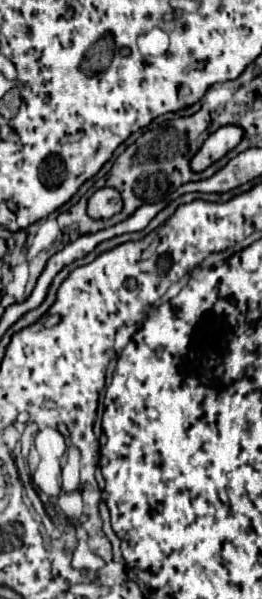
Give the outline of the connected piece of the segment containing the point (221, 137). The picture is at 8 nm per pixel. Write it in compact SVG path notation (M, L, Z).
M222 126L214 134L210 134L210 138L202 144L198 154L192 158L192 170L202 172L210 164L220 160L224 154L228 154L232 148L238 146L238 142L242 140L242 134L244 132L238 126Z

